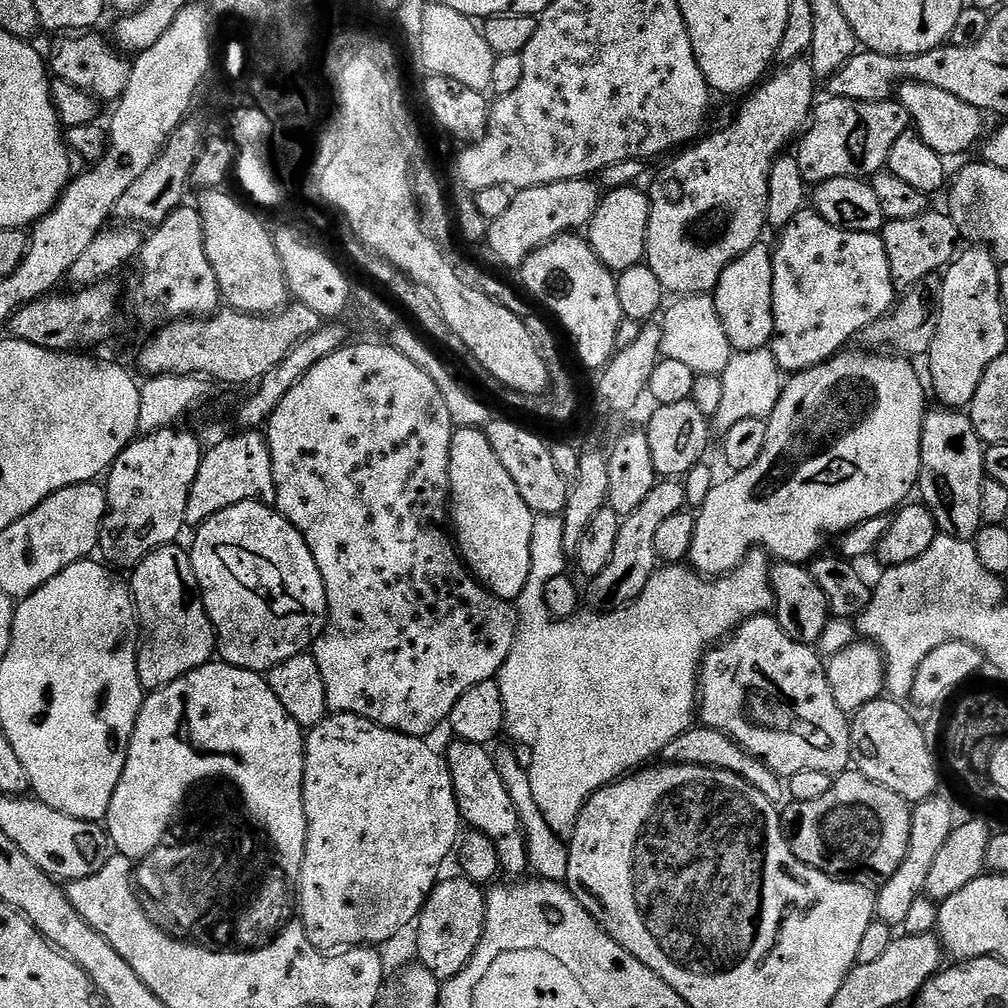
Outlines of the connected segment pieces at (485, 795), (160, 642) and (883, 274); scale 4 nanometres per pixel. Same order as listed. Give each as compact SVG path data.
M457 739L451 743L446 751L446 759L454 782L461 821L471 831L480 832L490 838L490 842L494 842L500 870L505 877L523 877L520 875L529 871L526 838L520 828L518 810L514 810L514 802L510 802L510 794L506 794L506 786L502 786L502 774L498 774L496 769L495 755L483 744L471 744Z
M180 546L160 548L151 552L131 573L130 587L136 601L139 623L142 625L142 639L138 644L136 665L140 675L140 684L146 690L164 688L168 684L193 672L196 668L209 663L217 651L216 634L208 621L208 611L204 608L204 598L200 595L200 583L192 569L192 557Z
M805 210L794 214L794 218L790 218L790 222L779 233L779 236L780 241L777 242L776 248L774 244L774 251L772 252L772 317L774 318L774 330L772 331L770 347L781 373L795 374L826 363L837 352L847 349L851 345L848 343L851 340L855 341L860 333L864 331L864 328L870 326L870 322L878 322L878 318L887 316L897 303L898 288L892 278L890 258L886 258L883 235L875 232L842 230L838 226L830 226L830 222L826 222L826 218L822 218L815 210Z

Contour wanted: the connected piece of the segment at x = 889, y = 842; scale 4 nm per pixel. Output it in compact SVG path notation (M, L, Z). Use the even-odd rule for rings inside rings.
M855 770L839 773L830 790L815 802L789 803L782 820L793 854L827 876L848 878L856 874L852 872L873 872L879 878L890 877L902 866L910 846L910 805Z

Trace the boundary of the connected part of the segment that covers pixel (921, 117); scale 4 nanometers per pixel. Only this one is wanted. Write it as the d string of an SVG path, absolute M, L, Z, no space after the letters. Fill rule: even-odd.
M905 82L898 89L898 99L900 105L908 112L915 131L919 132L920 137L926 142L926 146L930 146L930 150L934 150L942 157L951 158L970 151L976 143L976 147L981 143L985 135L985 113L962 102L962 98L954 98L954 94L946 94L946 90Z

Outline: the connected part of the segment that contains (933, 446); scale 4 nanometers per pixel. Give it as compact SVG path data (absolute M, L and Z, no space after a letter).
M936 406L925 415L918 496L920 492L919 499L928 507L937 529L945 536L975 541L981 530L985 447L974 430L971 415L943 406Z

